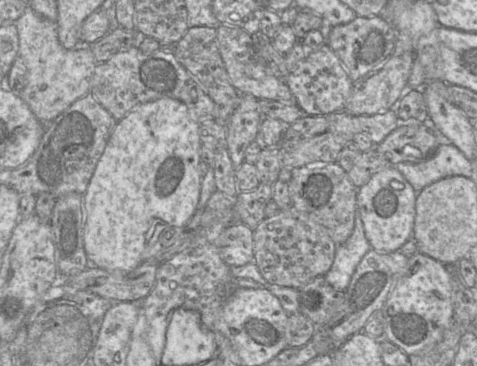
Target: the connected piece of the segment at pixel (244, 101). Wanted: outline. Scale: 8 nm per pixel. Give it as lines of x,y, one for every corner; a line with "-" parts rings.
241,94
240,102
227,124
227,146
235,171
245,161
245,151
257,139
262,112
259,99

